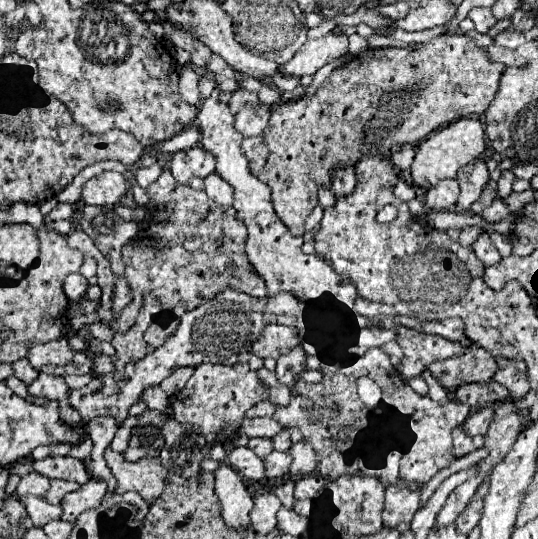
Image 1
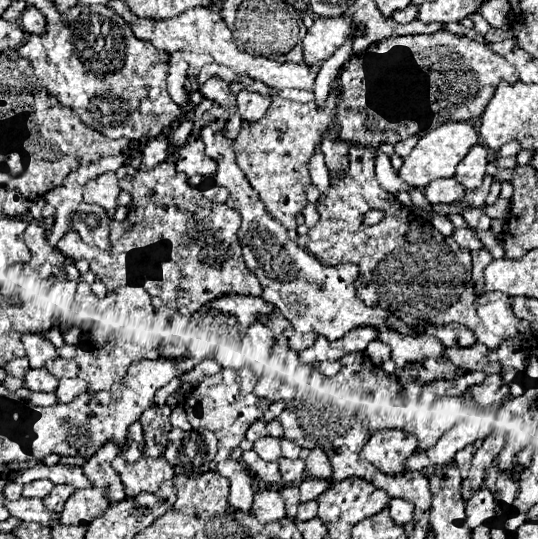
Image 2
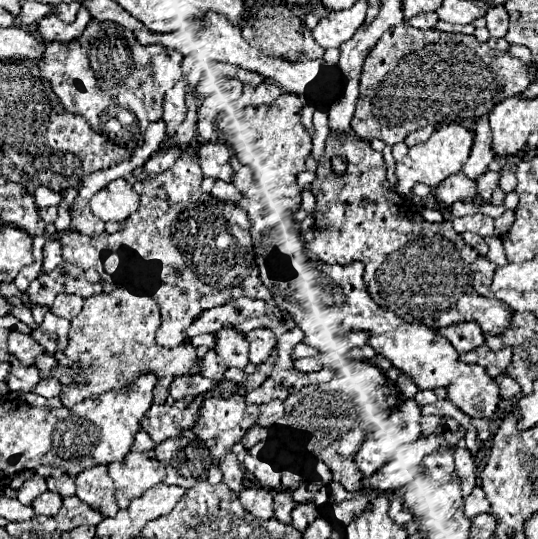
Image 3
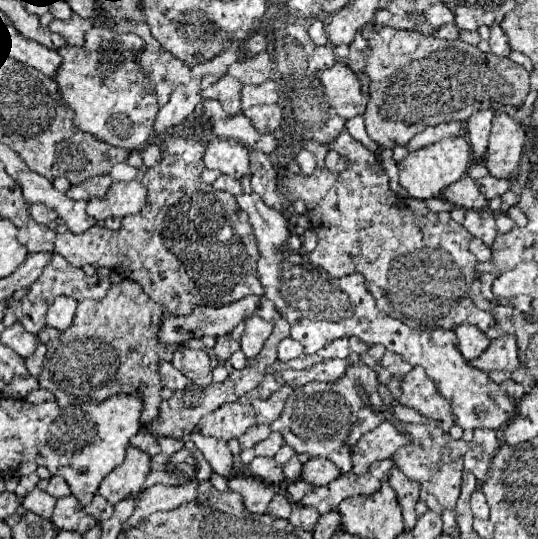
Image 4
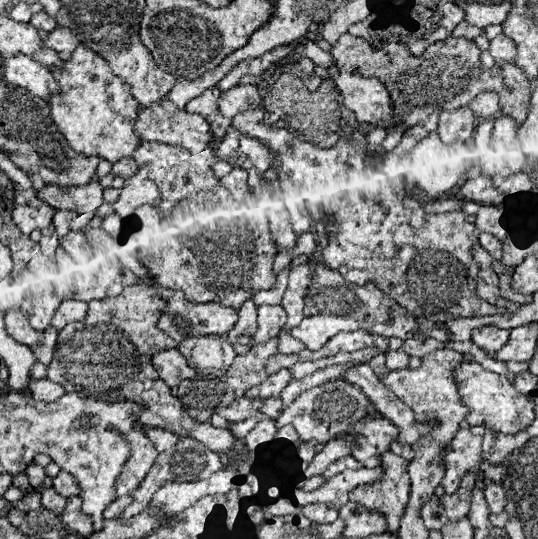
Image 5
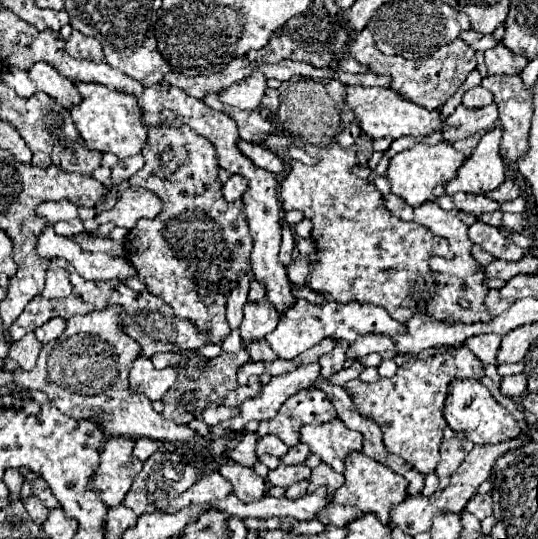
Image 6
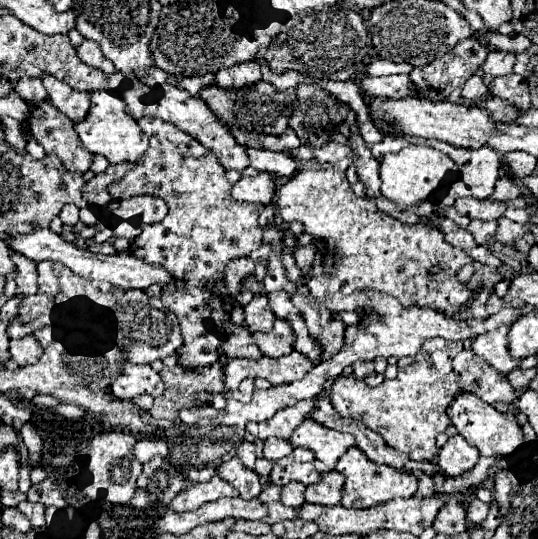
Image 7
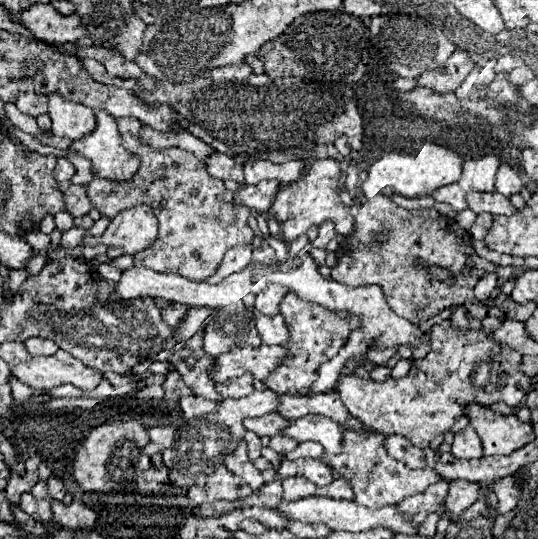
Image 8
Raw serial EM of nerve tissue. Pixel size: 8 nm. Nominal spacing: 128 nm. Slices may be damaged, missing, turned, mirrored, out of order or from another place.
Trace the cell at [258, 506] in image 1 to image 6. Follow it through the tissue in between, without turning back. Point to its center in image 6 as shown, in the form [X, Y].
[247, 484]

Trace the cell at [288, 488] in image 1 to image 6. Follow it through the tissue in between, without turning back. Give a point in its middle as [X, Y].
[254, 525]

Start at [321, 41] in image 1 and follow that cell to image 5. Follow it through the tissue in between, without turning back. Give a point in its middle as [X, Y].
[358, 6]

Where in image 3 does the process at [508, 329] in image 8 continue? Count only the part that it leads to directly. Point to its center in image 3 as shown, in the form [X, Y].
[469, 336]

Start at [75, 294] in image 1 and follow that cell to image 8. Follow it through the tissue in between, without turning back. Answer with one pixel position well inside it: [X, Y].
[38, 347]

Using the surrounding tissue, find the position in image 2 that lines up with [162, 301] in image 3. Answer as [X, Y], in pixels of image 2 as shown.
[154, 295]

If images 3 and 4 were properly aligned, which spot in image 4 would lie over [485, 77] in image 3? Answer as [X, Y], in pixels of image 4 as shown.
[487, 81]

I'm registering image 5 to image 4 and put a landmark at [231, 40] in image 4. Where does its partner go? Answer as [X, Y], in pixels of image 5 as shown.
[217, 47]

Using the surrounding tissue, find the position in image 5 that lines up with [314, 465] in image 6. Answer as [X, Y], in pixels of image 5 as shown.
[328, 458]

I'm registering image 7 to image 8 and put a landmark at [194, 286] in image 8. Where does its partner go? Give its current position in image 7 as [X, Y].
[202, 279]

